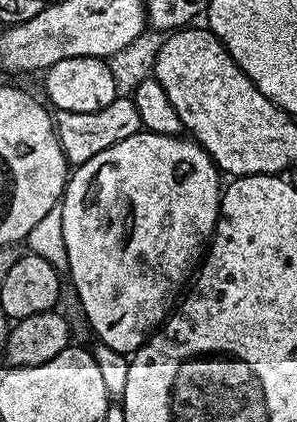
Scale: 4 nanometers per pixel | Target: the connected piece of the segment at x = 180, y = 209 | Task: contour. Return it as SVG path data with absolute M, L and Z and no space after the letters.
M145 131L136 135L128 135L128 139L123 139L121 143L112 143L112 147L108 147L108 151L100 151L100 155L92 155L92 159L88 159L88 163L77 166L69 174L66 192L63 193L60 202L64 219L64 247L68 255L68 274L70 273L70 281L74 284L74 293L78 296L79 303L82 304L82 313L86 316L87 323L94 328L94 333L98 336L97 340L101 344L112 347L112 351L117 353L132 355L150 338L151 333L161 326L172 302L183 292L184 286L191 280L192 270L203 260L204 250L207 248L210 238L214 236L214 228L218 222L218 208L222 202L224 188L223 182L218 182L218 177L220 178L218 166L197 141L187 139L182 135L165 137L159 133Z

